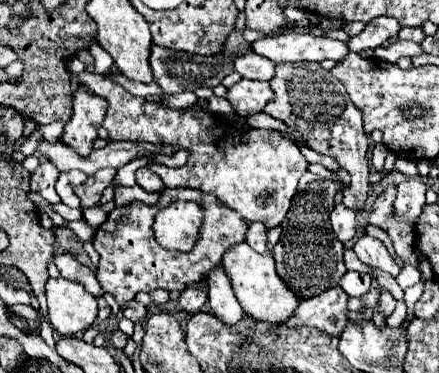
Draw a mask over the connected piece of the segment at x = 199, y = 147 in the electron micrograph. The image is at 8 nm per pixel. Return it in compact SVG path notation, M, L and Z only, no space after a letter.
M84 71L72 79L88 85L96 95L108 101L108 113L102 125L108 129L112 141L148 141L156 145L166 143L172 147L190 149L190 159L180 169L168 169L162 165L150 167L168 189L192 187L204 193L212 193L226 207L234 209L244 221L264 223L266 231L282 223L296 193L296 185L308 169L308 161L290 139L284 139L276 131L266 129L250 129L248 133L236 131L232 137L228 137L220 123L206 123L202 113L194 109L182 113L178 109L148 103L142 97L130 95L124 87L108 77Z

